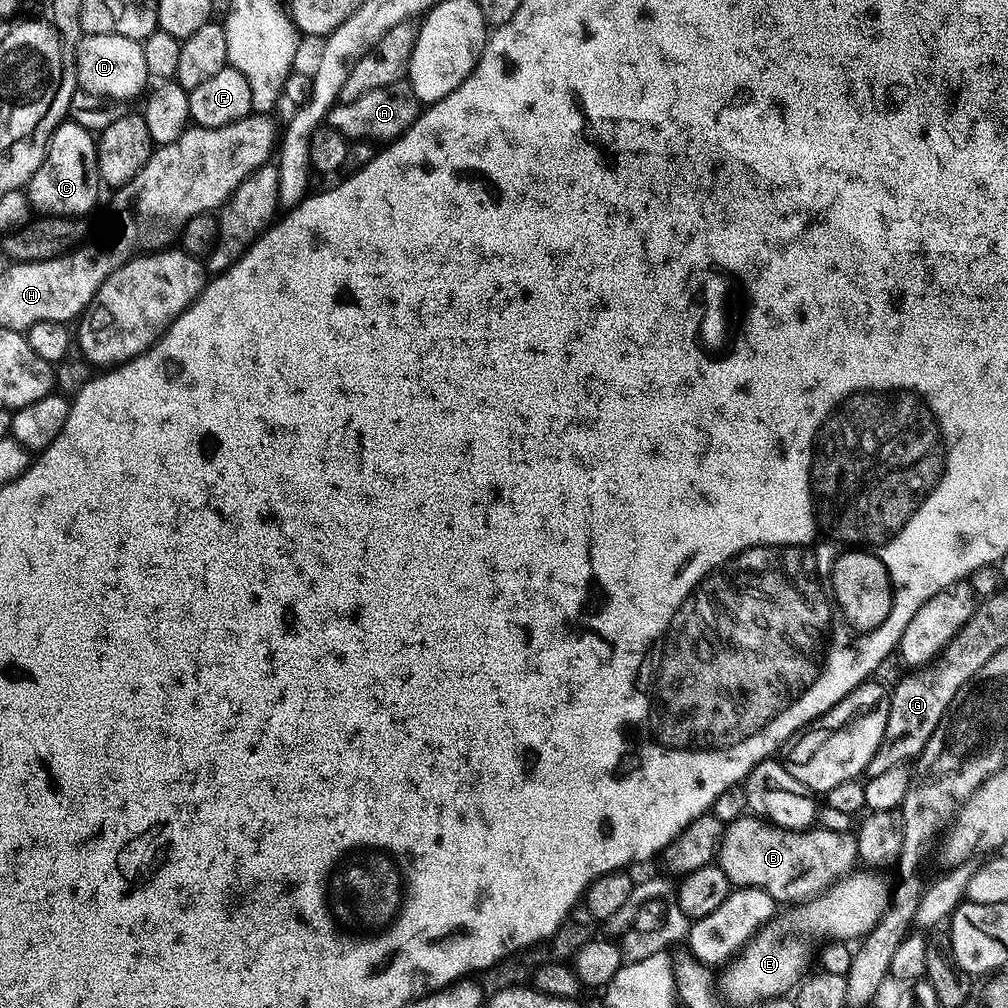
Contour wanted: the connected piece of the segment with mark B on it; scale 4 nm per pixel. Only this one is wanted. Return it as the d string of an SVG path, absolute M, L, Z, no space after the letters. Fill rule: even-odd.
M741 814L727 825L718 856L733 859L733 866L740 868L739 887L765 888L778 902L803 902L857 867L857 837L819 826L803 830L779 828L755 814Z

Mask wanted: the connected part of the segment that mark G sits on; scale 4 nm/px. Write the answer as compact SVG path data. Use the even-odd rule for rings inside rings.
M964 649L960 656L952 656L952 660L936 658L927 666L917 667L909 671L912 672L909 676L904 676L897 682L896 689L893 687L888 697L886 730L882 734L878 750L874 750L874 758L870 758L868 763L868 776L882 774L885 770L890 770L890 766L907 765L927 749L932 735L945 723L952 700L958 695L960 688L968 683L971 668L971 653Z

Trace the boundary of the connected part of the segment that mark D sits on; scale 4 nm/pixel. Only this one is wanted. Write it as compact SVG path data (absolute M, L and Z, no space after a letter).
M122 34L81 35L76 46L76 82L79 91L104 96L107 100L127 102L131 96L143 93L149 87L150 77L141 41L122 38Z

